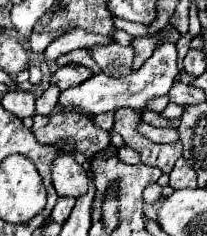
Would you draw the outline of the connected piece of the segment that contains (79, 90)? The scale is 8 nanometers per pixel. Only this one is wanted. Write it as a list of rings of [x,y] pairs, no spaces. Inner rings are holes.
[[[161,43],[153,51],[151,57],[139,69],[131,71],[127,77],[109,79],[105,73],[93,75],[85,83],[81,83],[77,87],[69,87],[67,91],[61,91],[59,105],[71,107],[71,109],[79,109],[79,111],[85,111],[89,115],[115,111],[119,107],[131,107],[131,109],[137,109],[137,111],[145,111],[145,107],[147,107],[147,103],[151,99],[169,93],[177,73],[179,73],[179,69],[177,69],[177,49],[175,43]]]

